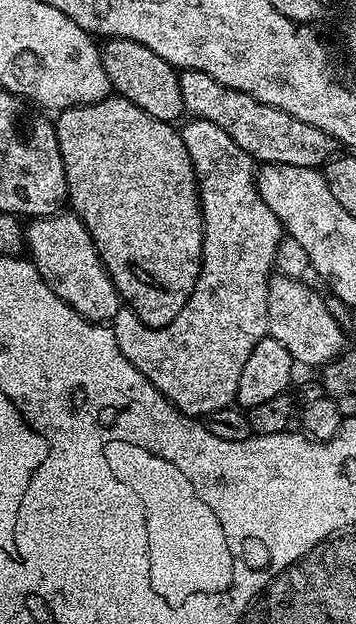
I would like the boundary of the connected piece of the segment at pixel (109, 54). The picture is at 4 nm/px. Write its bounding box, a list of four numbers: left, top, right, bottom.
[99,39,184,124]

